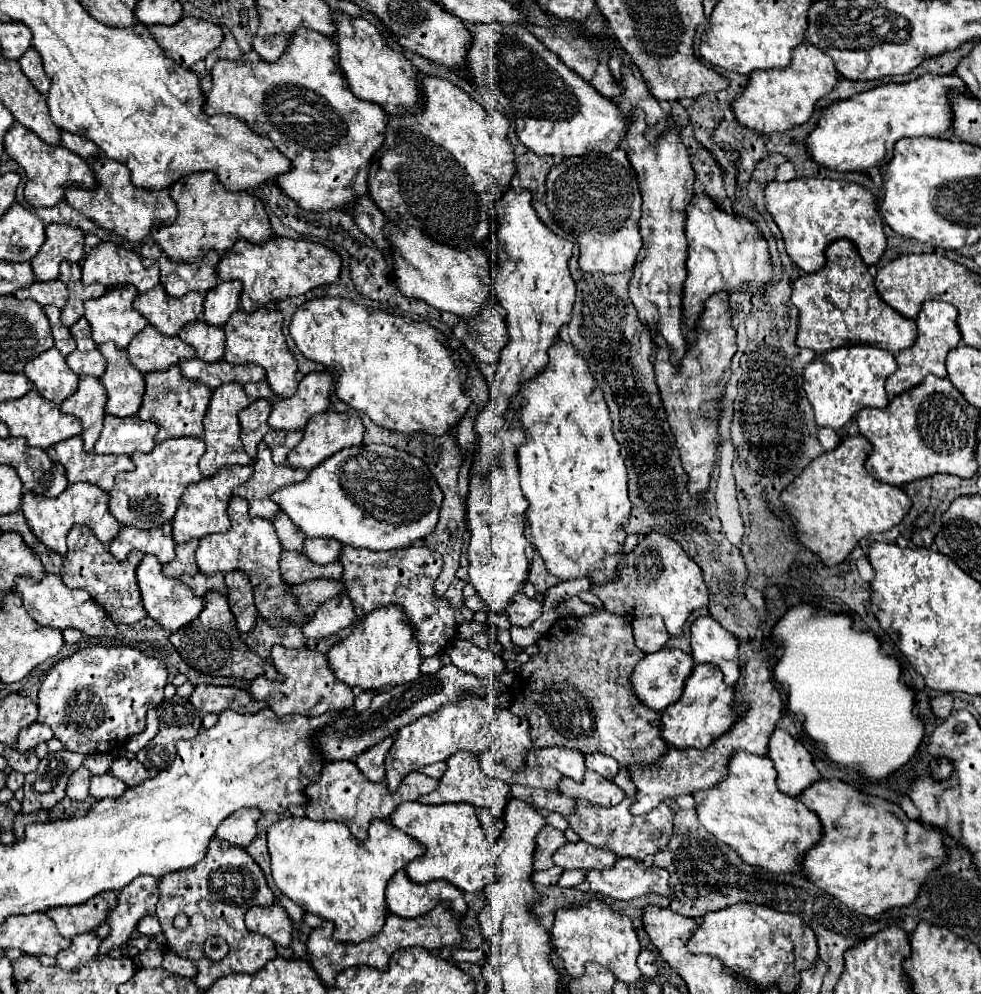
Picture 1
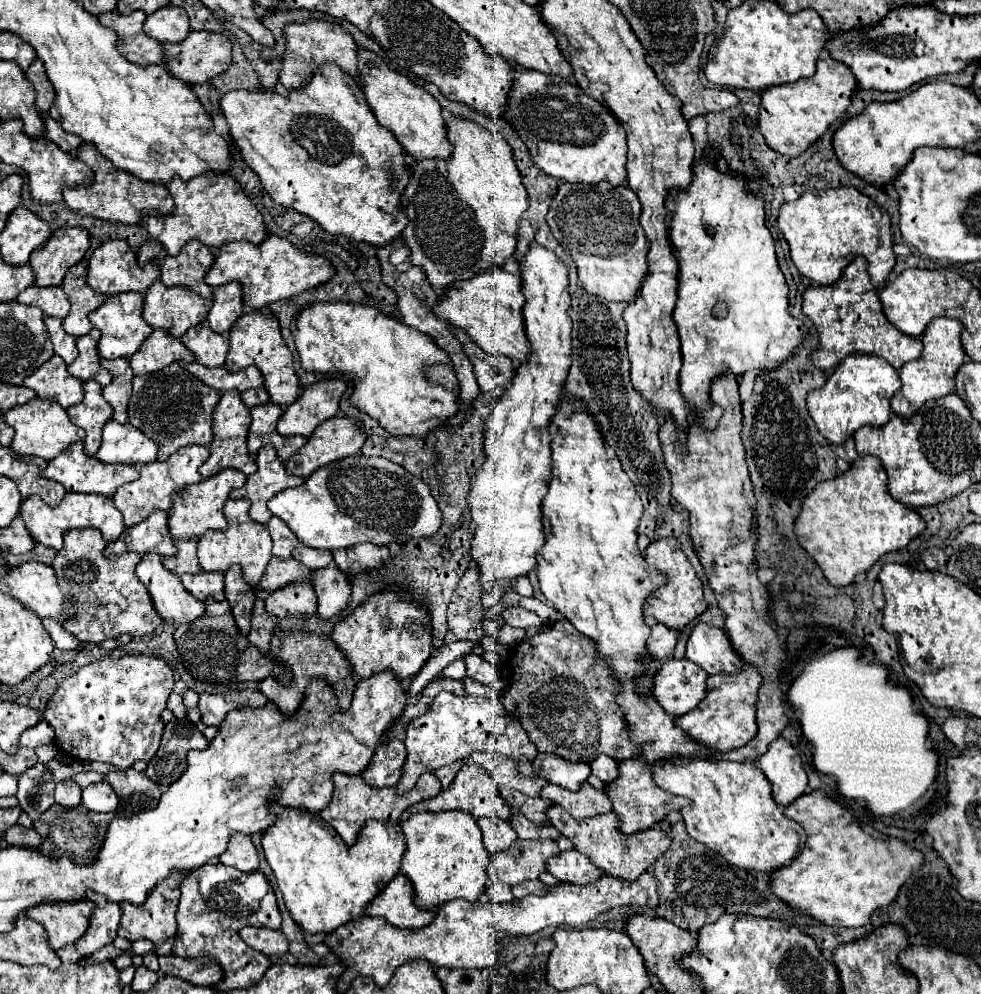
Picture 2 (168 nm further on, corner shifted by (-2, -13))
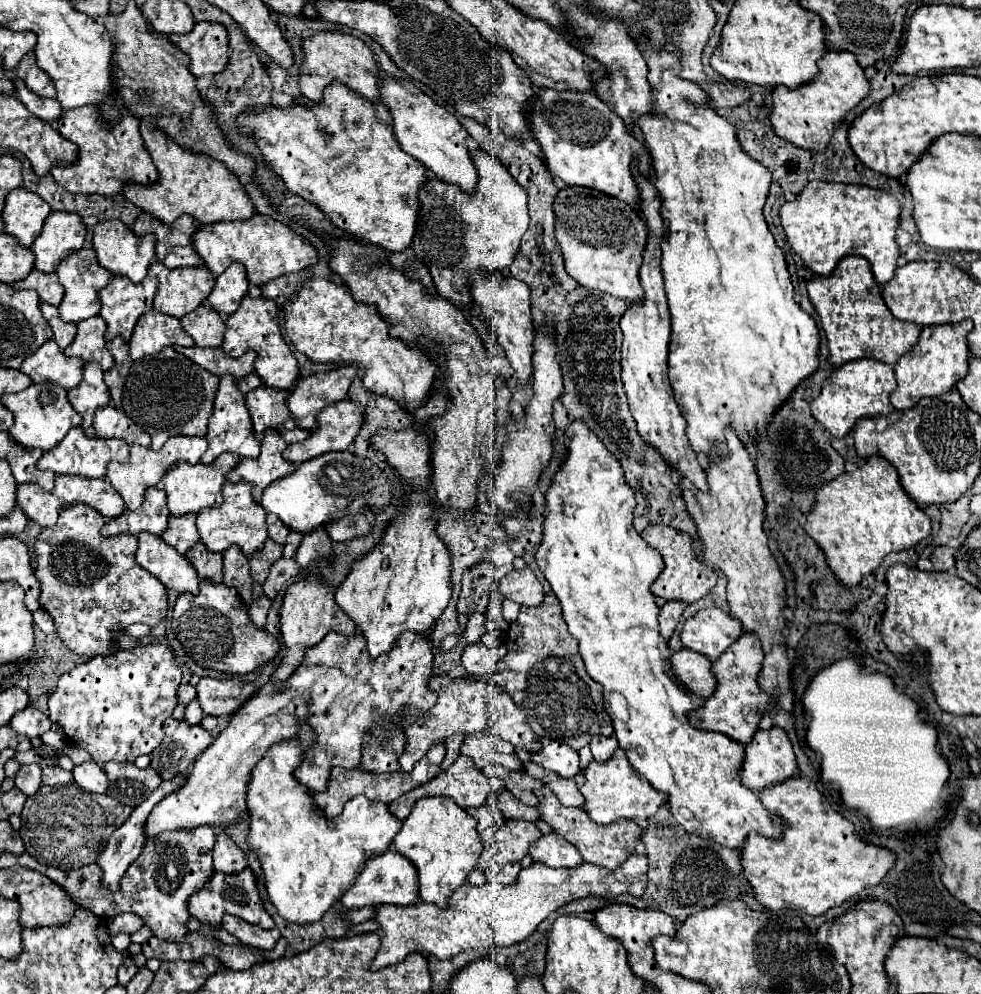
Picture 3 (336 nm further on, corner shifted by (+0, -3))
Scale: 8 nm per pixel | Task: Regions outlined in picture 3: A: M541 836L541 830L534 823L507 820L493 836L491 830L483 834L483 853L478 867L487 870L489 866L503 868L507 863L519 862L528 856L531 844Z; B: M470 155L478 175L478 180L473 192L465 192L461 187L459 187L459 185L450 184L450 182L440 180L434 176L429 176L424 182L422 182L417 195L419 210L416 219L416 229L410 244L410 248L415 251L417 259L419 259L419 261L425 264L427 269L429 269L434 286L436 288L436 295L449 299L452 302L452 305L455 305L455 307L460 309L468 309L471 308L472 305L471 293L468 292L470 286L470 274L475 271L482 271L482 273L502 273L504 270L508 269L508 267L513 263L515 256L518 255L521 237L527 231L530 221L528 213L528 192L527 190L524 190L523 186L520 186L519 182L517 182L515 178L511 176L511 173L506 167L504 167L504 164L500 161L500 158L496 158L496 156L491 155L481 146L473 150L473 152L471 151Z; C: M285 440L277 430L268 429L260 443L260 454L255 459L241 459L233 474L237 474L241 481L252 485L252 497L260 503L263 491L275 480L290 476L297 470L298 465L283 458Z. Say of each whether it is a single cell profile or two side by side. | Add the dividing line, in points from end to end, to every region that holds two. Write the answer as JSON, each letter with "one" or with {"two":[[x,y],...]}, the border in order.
{"A":"one","B":"one","C":"one"}

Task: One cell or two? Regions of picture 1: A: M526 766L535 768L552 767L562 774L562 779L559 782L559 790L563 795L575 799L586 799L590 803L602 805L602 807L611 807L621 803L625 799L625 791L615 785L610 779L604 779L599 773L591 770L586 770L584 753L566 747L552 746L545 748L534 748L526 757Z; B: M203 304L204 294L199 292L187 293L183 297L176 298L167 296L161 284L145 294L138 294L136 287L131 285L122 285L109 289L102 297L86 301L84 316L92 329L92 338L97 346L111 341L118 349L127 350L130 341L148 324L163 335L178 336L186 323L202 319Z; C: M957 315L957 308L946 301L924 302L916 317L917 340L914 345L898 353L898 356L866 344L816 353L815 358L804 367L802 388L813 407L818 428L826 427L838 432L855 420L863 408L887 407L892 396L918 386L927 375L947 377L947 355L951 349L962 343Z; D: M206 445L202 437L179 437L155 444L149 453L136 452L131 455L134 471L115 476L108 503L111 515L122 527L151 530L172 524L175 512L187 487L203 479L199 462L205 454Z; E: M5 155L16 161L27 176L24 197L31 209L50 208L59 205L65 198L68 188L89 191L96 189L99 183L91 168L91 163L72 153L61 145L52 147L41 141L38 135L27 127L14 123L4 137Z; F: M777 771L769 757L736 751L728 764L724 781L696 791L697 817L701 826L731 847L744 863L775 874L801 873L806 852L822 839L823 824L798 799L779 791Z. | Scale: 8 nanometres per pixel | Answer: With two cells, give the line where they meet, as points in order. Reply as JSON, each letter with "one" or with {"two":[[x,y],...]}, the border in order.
{"A":{"two":[[586,770],[583,778],[578,782],[570,777],[562,776]]},"B":{"two":[[138,294],[134,298],[132,305],[149,323]]},"C":{"two":[[896,356],[896,368],[884,381],[884,388],[890,397]]},"D":"one","E":"one","F":"one"}

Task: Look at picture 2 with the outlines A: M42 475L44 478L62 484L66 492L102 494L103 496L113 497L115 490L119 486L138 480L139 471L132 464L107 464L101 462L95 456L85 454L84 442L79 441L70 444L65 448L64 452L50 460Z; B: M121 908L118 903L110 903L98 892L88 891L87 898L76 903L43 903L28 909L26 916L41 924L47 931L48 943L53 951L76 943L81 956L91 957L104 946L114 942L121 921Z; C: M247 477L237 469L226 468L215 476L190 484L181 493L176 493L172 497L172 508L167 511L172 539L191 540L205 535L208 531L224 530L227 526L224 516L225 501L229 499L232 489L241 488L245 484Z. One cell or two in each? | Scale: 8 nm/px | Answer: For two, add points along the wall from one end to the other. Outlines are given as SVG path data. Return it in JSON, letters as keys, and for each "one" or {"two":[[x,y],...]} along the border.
{"A":"one","B":{"two":[[87,897],[92,903],[93,909],[89,916],[86,930],[76,943]]},"C":"one"}

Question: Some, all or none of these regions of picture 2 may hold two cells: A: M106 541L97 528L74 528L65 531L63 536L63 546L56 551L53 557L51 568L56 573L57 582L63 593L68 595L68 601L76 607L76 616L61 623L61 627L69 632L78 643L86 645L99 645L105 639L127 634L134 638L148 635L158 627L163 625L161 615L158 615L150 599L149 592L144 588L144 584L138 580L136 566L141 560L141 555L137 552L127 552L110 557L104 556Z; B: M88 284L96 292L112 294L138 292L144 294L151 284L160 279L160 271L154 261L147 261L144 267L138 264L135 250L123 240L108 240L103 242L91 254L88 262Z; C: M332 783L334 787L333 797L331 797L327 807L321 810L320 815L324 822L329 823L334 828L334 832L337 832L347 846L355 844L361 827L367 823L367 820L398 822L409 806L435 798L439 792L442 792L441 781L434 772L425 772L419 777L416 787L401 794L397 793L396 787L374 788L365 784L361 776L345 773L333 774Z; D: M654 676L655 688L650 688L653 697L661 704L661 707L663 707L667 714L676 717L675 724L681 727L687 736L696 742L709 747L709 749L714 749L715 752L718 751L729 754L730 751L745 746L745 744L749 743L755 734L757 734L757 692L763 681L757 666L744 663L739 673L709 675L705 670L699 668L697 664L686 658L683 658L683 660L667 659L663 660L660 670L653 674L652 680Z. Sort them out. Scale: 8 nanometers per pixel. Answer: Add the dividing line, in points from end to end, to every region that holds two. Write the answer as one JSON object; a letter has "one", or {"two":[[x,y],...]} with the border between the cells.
{"A":"one","B":"one","C":"one","D":{"two":[[710,675],[705,680],[705,695],[694,707],[676,717]]}}

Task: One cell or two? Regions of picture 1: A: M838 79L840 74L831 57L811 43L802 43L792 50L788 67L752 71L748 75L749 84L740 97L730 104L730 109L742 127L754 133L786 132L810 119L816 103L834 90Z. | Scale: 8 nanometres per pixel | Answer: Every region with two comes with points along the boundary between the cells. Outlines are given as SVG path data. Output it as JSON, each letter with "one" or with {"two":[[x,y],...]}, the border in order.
{"A":"one"}

